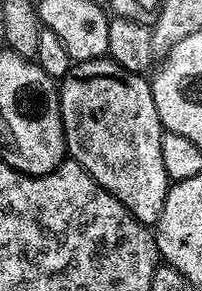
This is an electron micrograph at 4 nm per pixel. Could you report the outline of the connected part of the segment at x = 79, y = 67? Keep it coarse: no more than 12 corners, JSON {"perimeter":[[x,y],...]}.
{"perimeter":[[104,56],[57,89],[66,153],[142,226],[169,179],[150,81]]}

